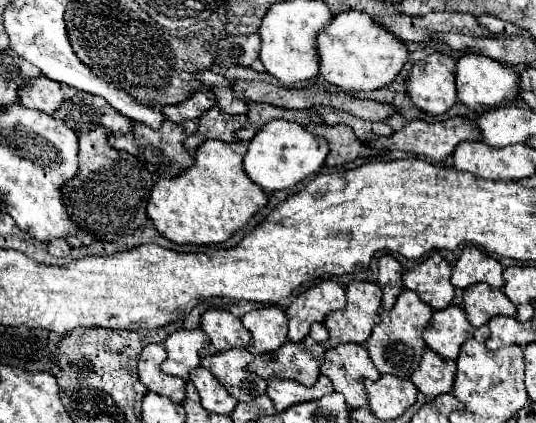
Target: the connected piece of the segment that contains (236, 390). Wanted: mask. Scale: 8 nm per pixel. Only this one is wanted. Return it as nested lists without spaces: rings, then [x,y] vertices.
[[[229,349],[211,357],[201,359],[201,367],[209,369],[215,379],[233,395],[237,401],[251,401],[265,393],[267,381],[257,373],[247,371],[253,355],[247,349]]]

